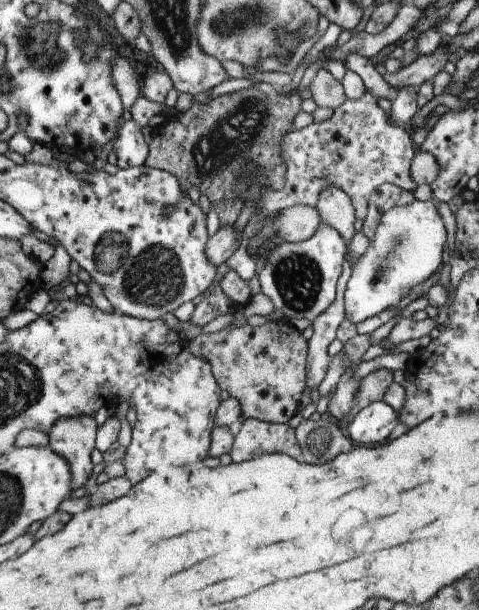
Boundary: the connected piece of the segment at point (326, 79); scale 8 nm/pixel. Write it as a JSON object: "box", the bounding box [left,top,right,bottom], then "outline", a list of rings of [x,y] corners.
{"box":[306,69,346,109],"outline":[[[318,69],[316,77],[306,89],[310,89],[310,99],[318,105],[318,109],[338,109],[346,101],[340,81],[336,81],[326,69]]]}

